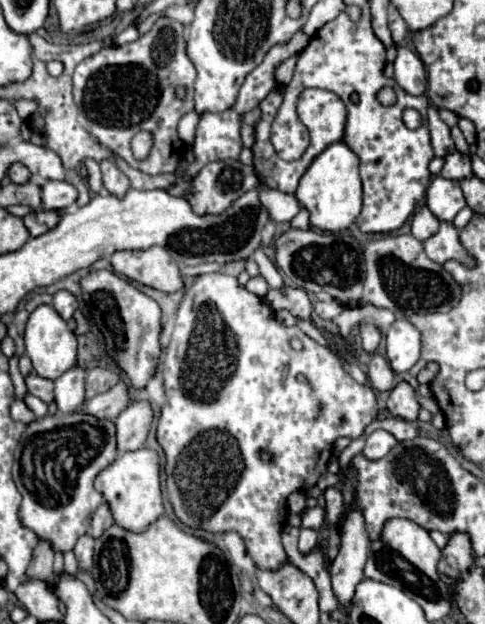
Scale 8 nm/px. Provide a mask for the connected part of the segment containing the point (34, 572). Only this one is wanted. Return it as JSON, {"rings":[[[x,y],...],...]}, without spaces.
{"rings":[[[39,543],[35,547],[33,559],[29,563],[27,569],[27,579],[39,579],[39,581],[47,581],[53,575],[53,549],[49,547],[49,543]]]}

